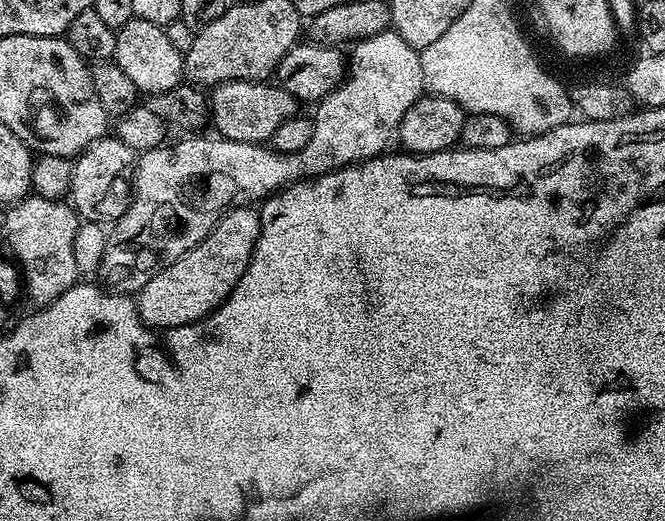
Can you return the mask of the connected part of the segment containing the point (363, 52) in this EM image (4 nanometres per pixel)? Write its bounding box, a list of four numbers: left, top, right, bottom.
[204,30,425,206]

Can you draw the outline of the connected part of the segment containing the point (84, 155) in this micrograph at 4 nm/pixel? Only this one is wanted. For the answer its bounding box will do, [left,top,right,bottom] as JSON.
[69,136,136,223]

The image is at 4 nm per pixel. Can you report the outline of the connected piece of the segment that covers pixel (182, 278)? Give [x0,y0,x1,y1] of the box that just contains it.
[136,264,245,330]

